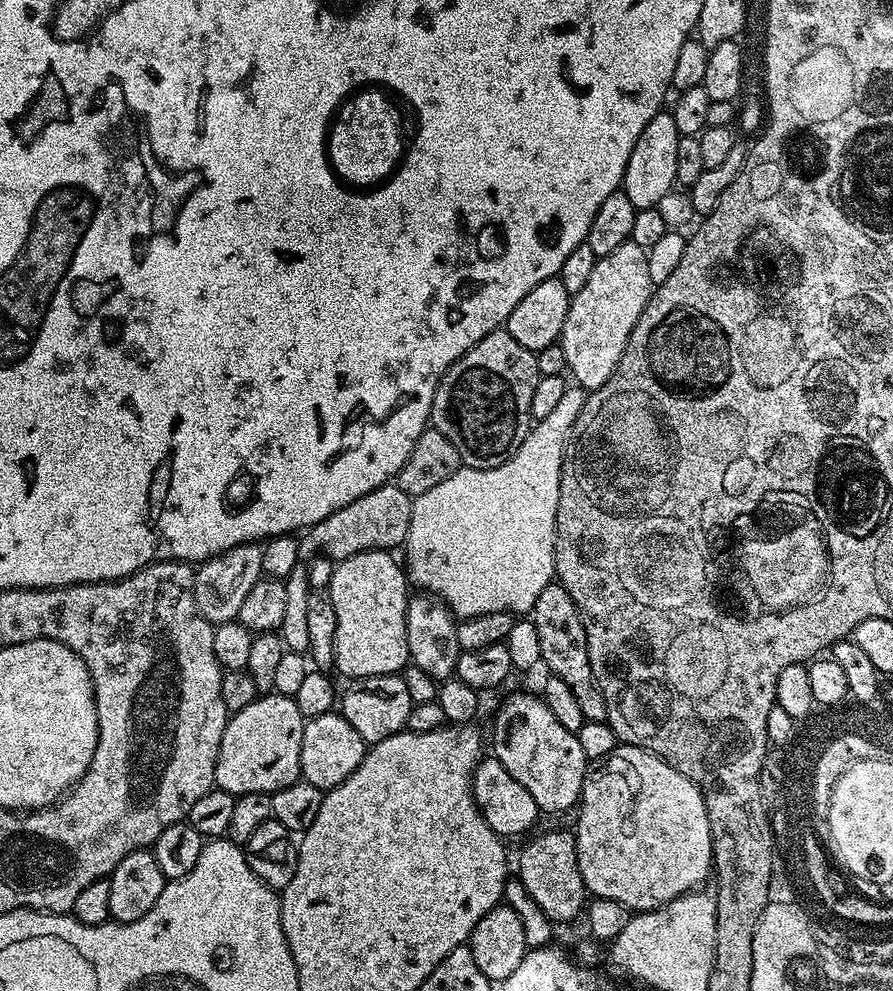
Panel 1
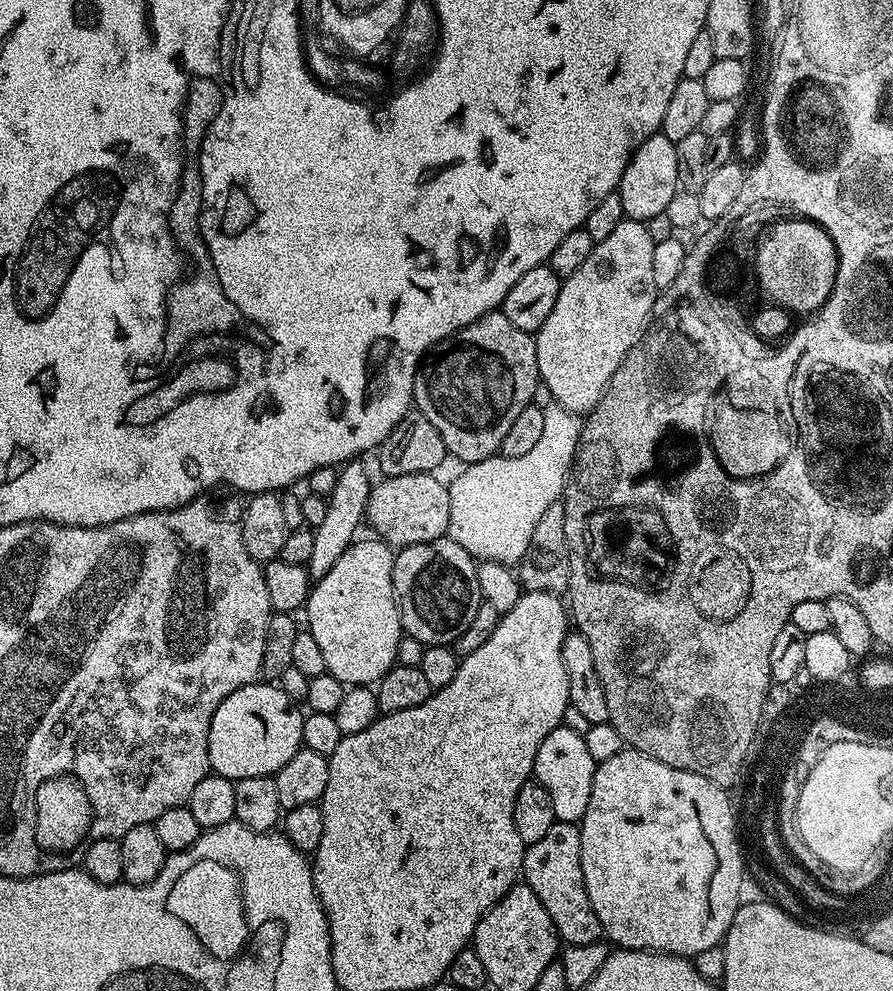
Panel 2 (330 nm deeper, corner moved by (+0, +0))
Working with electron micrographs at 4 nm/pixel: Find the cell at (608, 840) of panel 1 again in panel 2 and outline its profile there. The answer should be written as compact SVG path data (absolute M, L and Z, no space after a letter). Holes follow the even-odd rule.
M635 750L614 754L614 758L596 766L594 786L590 790L590 806L586 806L586 814L578 822L582 838L582 878L586 882L590 906L594 906L594 914L598 914L600 931L616 948L643 948L646 952L667 952L670 956L697 958L703 952L710 951L715 944L717 947L727 936L734 914L741 905L738 890L746 870L744 860L740 857L742 845L732 836L732 819L723 792L721 785L702 778L702 774L666 766L644 752Z

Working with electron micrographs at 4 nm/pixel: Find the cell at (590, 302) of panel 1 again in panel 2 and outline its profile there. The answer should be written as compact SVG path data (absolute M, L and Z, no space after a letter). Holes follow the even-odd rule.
M625 218L618 222L618 227L611 232L610 238L597 243L590 258L582 262L579 270L574 270L574 274L563 277L558 302L554 302L550 318L542 322L540 331L535 333L534 339L540 379L546 382L546 386L550 386L550 394L554 394L556 403L564 408L569 408L577 414L591 412L594 405L604 397L604 391L614 370L618 370L626 354L643 336L658 295L652 268L655 245L648 233L647 223Z

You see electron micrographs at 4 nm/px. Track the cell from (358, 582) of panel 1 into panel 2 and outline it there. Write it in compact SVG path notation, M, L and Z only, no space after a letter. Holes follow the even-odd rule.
M360 538L353 542L346 554L342 554L342 558L334 562L330 574L315 581L312 591L308 593L307 631L314 634L314 639L326 658L327 675L338 678L346 686L372 686L381 680L396 664L396 651L402 635L400 607L396 605L392 581L394 552L383 540L371 539Z

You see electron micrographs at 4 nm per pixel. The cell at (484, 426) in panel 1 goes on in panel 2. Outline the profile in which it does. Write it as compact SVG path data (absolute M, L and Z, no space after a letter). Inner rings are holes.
M493 310L482 318L470 322L470 326L458 330L455 334L448 336L445 340L441 340L439 344L434 345L430 349L422 363L416 369L416 381L412 387L412 399L414 401L415 411L424 415L434 425L434 430L438 430L438 434L442 434L442 442L446 442L449 453L453 457L457 456L462 462L461 465L467 466L482 462L486 458L499 453L500 447L502 446L502 438L506 438L506 433L510 431L510 426L514 423L514 418L518 418L518 414L522 414L522 410L526 410L526 406L532 402L534 386L539 381L538 354L536 353L536 341L533 333L527 332L526 330L518 330L518 326L514 326L514 322L510 322L510 318L506 318L503 310Z

